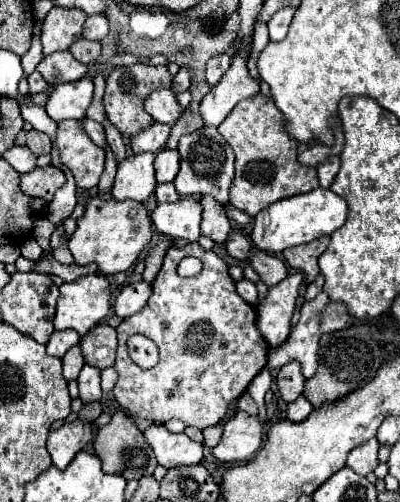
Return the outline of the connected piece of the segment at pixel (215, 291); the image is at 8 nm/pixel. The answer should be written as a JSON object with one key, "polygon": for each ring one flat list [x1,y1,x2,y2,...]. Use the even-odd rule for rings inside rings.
{"polygon":[[191,243,185,247,169,247,163,259,163,267,153,283,153,293,147,305,139,313,123,319,117,327,119,347,117,347,115,369,119,371,119,381,113,387,117,403,129,415,137,419,149,419,153,423,167,423,169,419,181,419,185,425,193,425,199,429,221,423,221,419,227,415,229,405,245,393,253,377,267,365,269,345,261,337,255,321,257,321,255,307,249,305,245,299,241,299,241,295,235,291,235,281,227,273,227,263,221,257,217,257,215,251,205,251,201,249,199,243],[187,255,195,255,203,263,201,273,195,277,177,275,177,265],[135,333,141,333,155,341,161,353,161,365,155,365,151,369,141,369,129,359,127,339]]}

